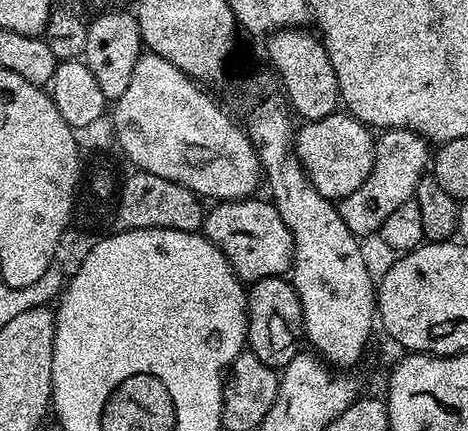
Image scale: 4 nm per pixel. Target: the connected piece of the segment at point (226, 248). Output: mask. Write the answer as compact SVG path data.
M267 199L221 200L204 213L202 235L218 246L232 269L244 282L255 282L271 276L284 276L291 269L294 242L286 222Z

